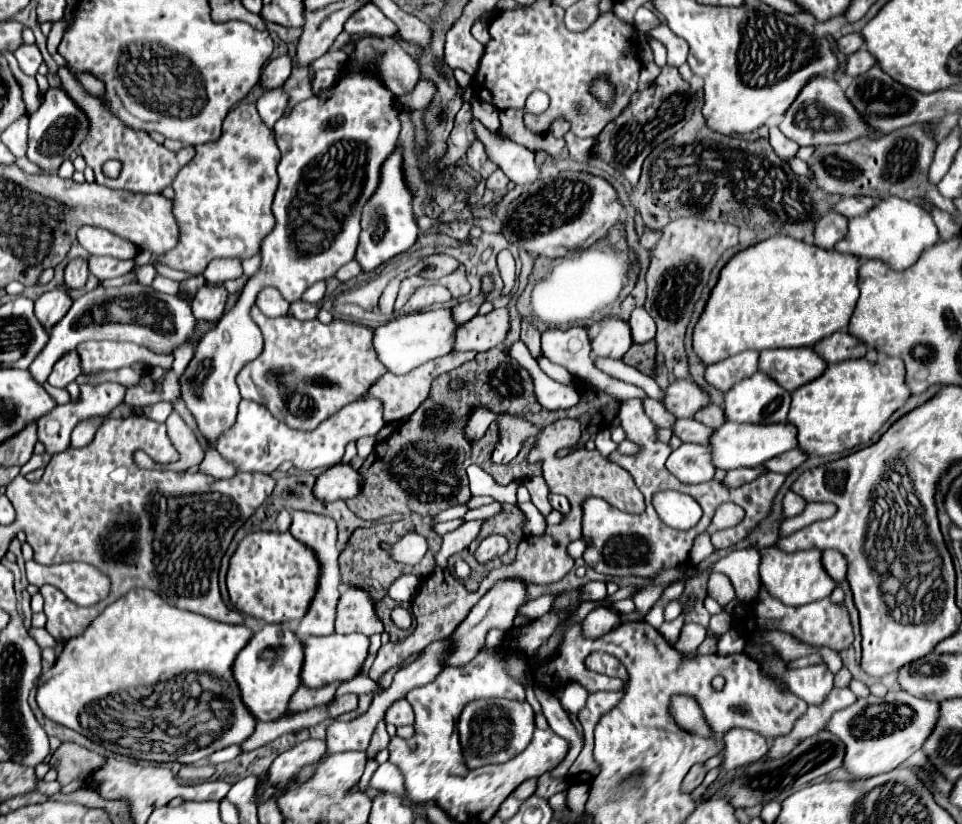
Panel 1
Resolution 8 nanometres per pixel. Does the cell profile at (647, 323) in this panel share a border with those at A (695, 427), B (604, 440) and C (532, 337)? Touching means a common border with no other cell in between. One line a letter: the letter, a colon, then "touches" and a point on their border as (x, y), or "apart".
A: apart
B: apart
C: apart

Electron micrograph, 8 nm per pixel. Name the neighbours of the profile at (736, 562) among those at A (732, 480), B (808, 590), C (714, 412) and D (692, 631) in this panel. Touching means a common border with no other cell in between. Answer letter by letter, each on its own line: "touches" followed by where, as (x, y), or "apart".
A: apart
B: touches (758, 570)
C: apart
D: apart

